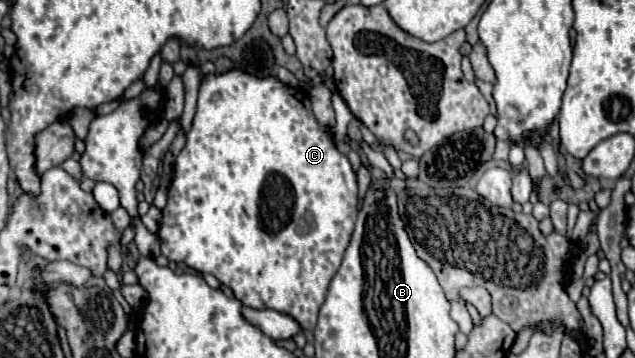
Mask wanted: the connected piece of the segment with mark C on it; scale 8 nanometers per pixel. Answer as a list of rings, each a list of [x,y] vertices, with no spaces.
[[[231,70],[227,74],[209,74],[199,88],[199,100],[197,100],[197,112],[191,124],[191,130],[187,134],[187,144],[179,152],[173,168],[173,182],[169,186],[169,200],[163,208],[163,222],[157,232],[161,240],[161,252],[173,260],[183,262],[189,268],[195,268],[199,272],[213,274],[221,284],[229,286],[233,294],[249,308],[253,310],[277,310],[283,314],[293,316],[303,330],[313,330],[317,324],[319,308],[325,300],[327,286],[337,272],[337,266],[341,264],[345,246],[349,244],[351,232],[353,232],[353,218],[357,216],[357,178],[355,172],[343,156],[329,130],[317,122],[311,110],[309,94],[301,88],[293,88],[283,84],[277,78],[255,78],[241,70]]]

